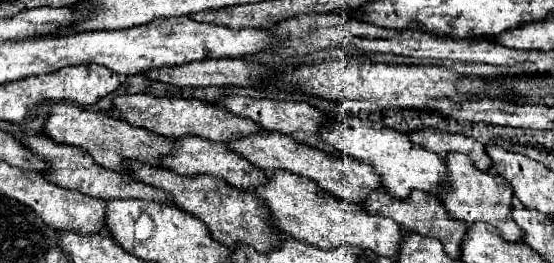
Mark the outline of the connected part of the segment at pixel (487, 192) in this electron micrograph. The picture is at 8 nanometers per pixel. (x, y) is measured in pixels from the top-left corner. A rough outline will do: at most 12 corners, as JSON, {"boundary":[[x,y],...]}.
{"boundary":[[445,155],[441,203],[459,221],[521,241],[507,179]]}

